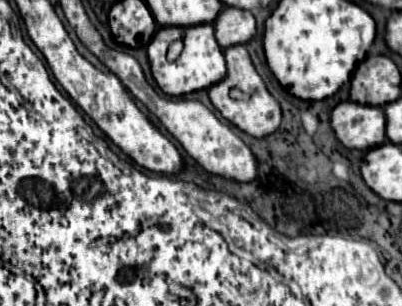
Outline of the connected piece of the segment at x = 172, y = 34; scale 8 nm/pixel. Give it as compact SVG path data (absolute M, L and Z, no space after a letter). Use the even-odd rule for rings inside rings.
M209 23L199 25L199 27L161 27L161 29L157 29L147 53L149 53L153 77L155 77L157 85L161 87L161 91L167 95L187 95L187 93L193 93L199 89L209 89L211 85L219 83L227 75L223 47L219 47L219 43L215 39L215 29ZM175 39L181 39L185 43L185 49L177 61L169 63L167 47Z

